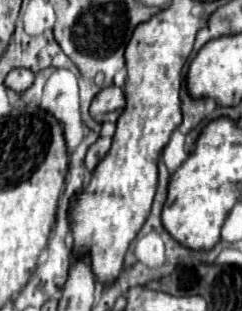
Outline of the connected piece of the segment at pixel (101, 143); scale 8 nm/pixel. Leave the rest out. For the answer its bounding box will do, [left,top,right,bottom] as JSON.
[85,136,111,170]

